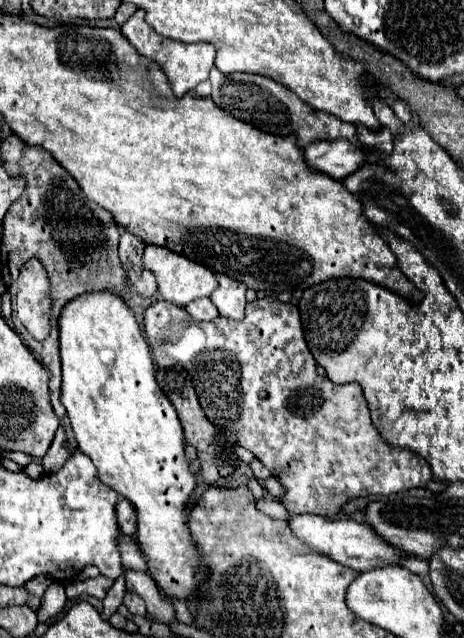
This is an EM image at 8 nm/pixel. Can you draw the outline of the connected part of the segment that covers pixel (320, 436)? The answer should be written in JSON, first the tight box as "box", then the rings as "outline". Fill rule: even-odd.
{"box":[144,297,434,519],"outline":[[[262,297],[262,299],[256,299],[252,303],[248,303],[246,307],[246,317],[242,321],[232,321],[232,319],[224,319],[224,317],[218,317],[214,321],[208,321],[208,323],[200,323],[200,321],[194,321],[184,309],[176,307],[174,303],[168,303],[168,301],[156,301],[152,303],[146,311],[144,311],[144,333],[146,333],[146,341],[150,345],[150,351],[152,351],[152,357],[156,361],[158,367],[168,367],[168,365],[180,365],[184,367],[192,381],[194,381],[194,389],[196,389],[196,395],[198,395],[198,401],[200,401],[200,407],[204,409],[206,417],[210,419],[210,423],[214,427],[220,427],[222,431],[230,433],[230,435],[236,435],[236,441],[246,447],[248,451],[254,453],[256,459],[262,461],[262,465],[282,483],[284,487],[284,495],[278,499],[288,513],[294,513],[294,515],[300,515],[300,513],[312,513],[312,515],[320,515],[320,517],[326,517],[326,519],[332,519],[338,515],[340,507],[354,499],[354,497],[368,497],[368,495],[392,495],[392,493],[400,493],[400,491],[408,491],[408,489],[414,489],[414,487],[426,487],[430,481],[434,481],[434,475],[432,475],[432,469],[430,465],[420,457],[416,455],[414,451],[410,449],[400,449],[400,447],[392,447],[390,443],[386,443],[382,437],[380,437],[380,431],[376,429],[376,425],[372,423],[372,415],[370,415],[370,409],[366,405],[366,399],[364,399],[364,393],[362,393],[362,387],[358,383],[344,383],[344,385],[336,385],[332,383],[322,371],[318,371],[318,363],[312,359],[312,353],[308,351],[308,345],[304,343],[303,327],[298,315],[298,309],[290,303],[282,303],[274,297]],[[264,389],[270,389],[270,393],[266,395]]]}

